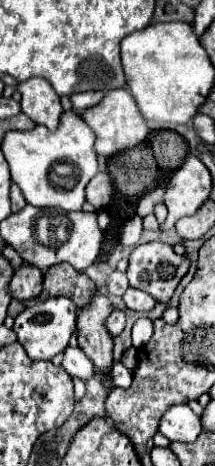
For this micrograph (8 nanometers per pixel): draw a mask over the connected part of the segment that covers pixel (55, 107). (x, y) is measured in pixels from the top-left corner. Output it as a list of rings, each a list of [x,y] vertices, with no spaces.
[[[34,77],[34,79],[20,83],[18,87],[20,87],[18,91],[22,93],[22,101],[20,101],[22,111],[34,123],[44,125],[48,129],[58,129],[64,109],[60,105],[60,97],[52,89],[52,85],[42,77]]]

